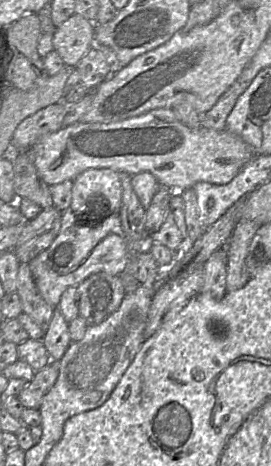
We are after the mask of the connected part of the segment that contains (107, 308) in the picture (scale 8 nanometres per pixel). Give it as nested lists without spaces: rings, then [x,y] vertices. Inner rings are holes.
[[[105,272],[90,275],[77,288],[79,316],[86,320],[88,326],[108,318],[125,296],[121,278]]]

